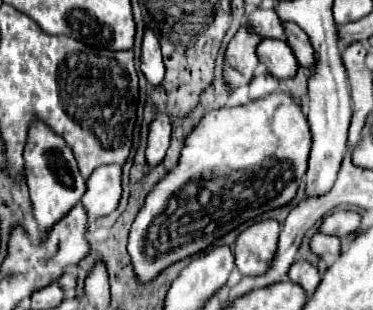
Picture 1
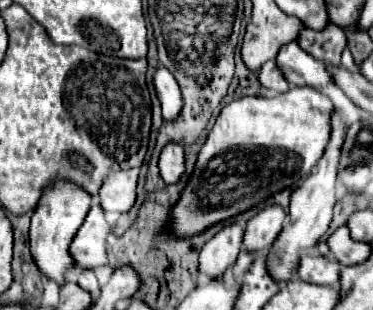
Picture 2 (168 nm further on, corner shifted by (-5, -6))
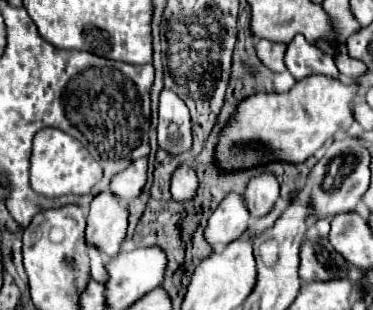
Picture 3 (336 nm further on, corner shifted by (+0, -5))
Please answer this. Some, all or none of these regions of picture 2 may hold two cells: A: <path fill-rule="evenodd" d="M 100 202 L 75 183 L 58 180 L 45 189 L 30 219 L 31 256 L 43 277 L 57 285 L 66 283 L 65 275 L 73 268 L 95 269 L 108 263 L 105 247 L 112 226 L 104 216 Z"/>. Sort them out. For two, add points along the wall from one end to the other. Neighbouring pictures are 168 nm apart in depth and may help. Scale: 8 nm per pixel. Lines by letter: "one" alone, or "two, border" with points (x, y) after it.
A: two, border (93, 199), (86, 217), (69, 245), (71, 258), (76, 267)

